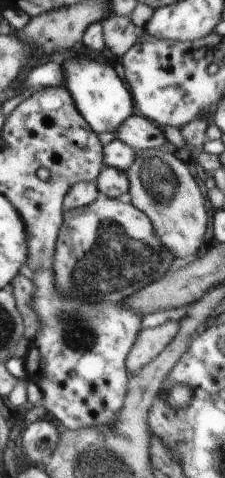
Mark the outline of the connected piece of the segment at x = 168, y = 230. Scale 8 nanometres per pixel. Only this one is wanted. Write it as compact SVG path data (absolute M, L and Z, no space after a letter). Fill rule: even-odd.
M160 149L139 151L134 164L128 167L129 193L133 207L142 211L152 221L156 237L175 259L194 257L202 245L207 229L208 211L204 195L187 165L173 153Z

